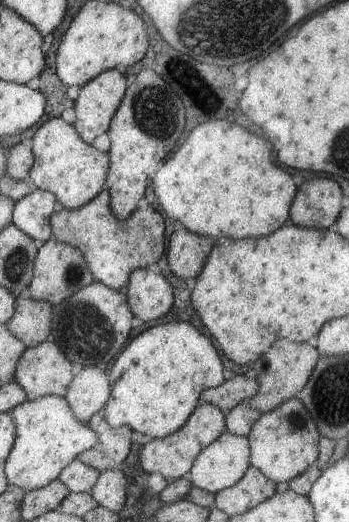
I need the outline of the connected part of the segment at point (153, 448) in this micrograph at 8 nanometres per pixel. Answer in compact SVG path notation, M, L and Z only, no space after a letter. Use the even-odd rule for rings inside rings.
M200 402L180 429L163 438L151 438L141 447L139 451L140 467L148 474L159 473L167 481L188 475L193 459L200 453L200 450L226 431L223 414L216 406Z

